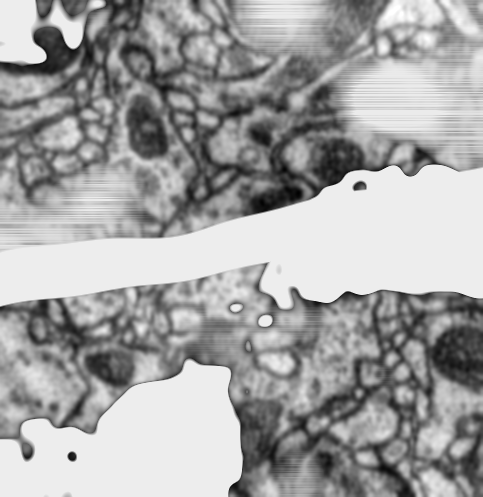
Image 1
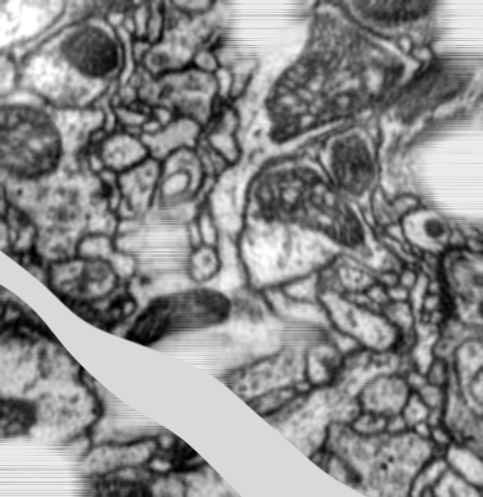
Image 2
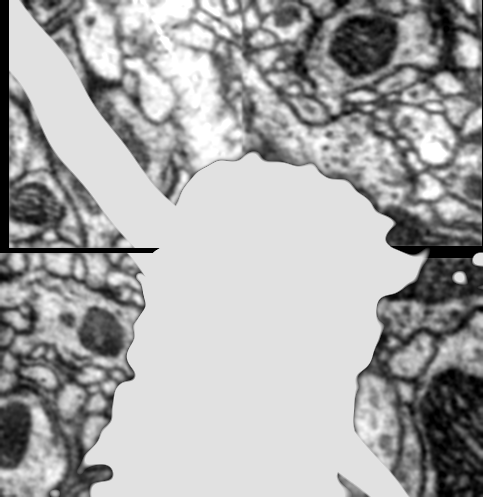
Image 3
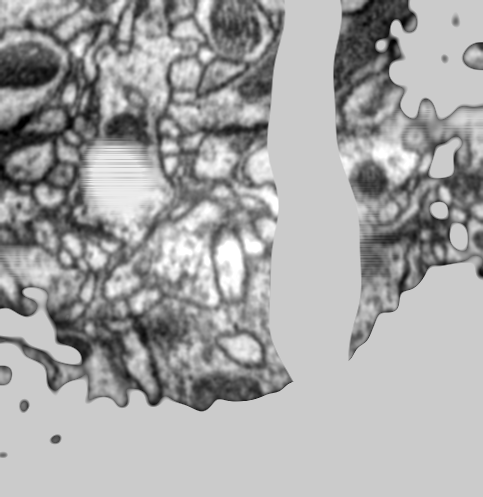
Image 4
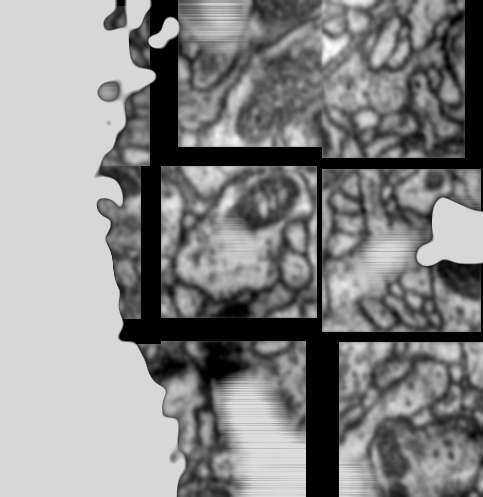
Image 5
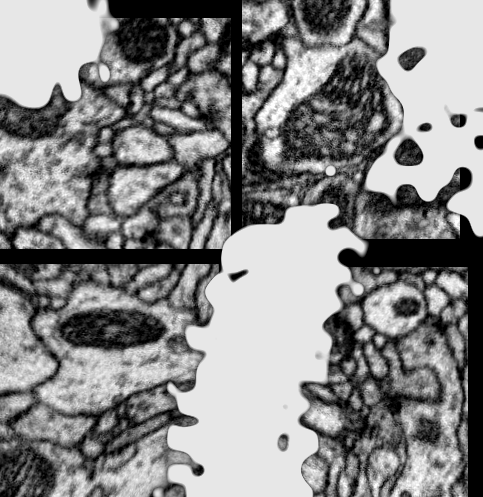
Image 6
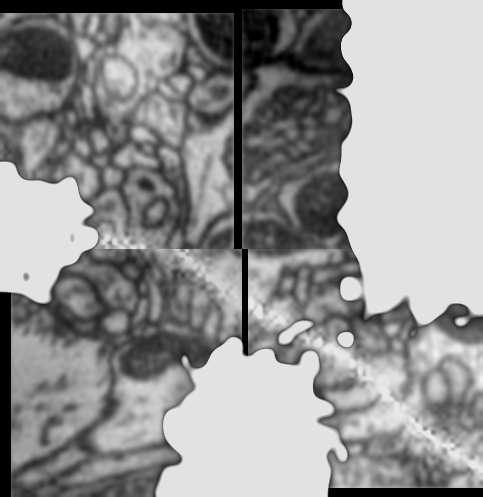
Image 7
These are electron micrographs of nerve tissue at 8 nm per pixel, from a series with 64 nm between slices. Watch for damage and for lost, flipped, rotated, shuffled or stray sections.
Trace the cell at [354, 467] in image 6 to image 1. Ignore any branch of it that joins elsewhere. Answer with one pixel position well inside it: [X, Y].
[471, 427]

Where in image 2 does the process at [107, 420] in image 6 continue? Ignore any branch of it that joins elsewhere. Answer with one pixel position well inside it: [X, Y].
[168, 441]

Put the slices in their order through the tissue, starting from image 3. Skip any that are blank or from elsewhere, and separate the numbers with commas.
3, 4, 1, 5, 7, 2, 6

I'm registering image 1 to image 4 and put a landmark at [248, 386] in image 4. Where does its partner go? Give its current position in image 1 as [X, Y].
[279, 401]

